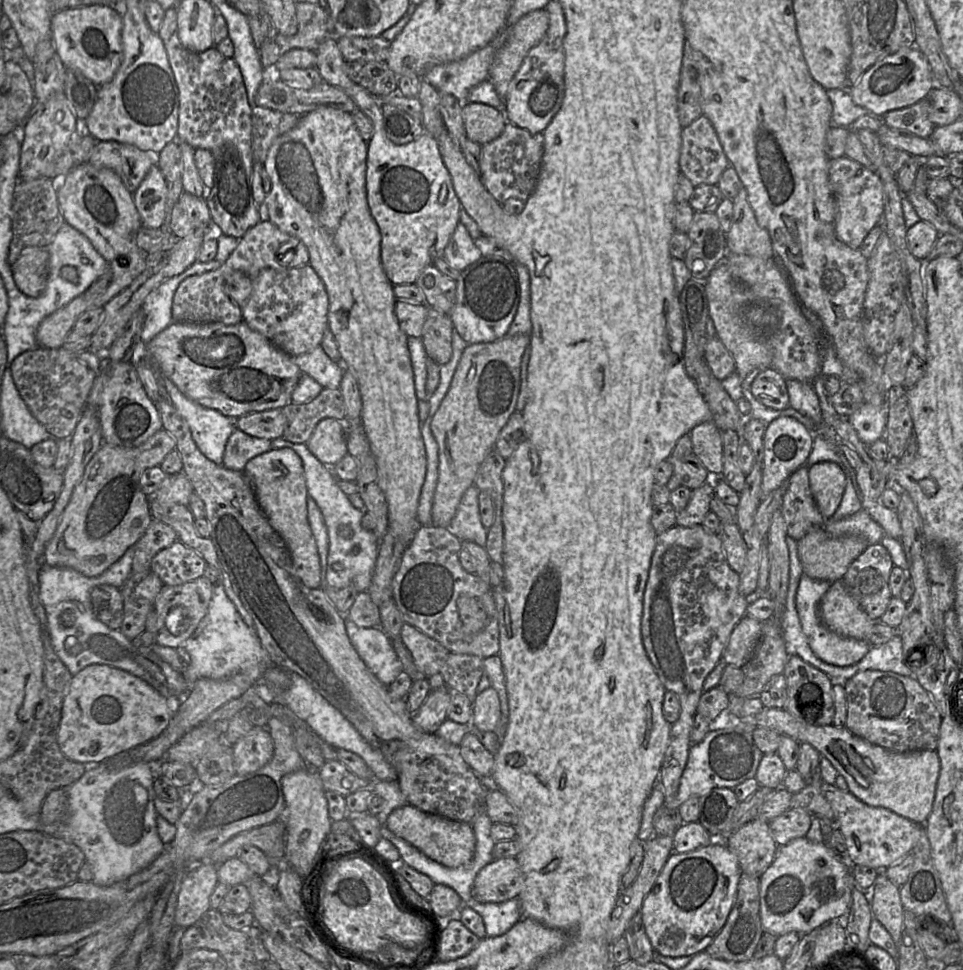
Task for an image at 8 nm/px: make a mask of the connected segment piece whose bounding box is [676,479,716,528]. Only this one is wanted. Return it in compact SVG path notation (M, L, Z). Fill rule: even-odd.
M711 479L698 489L691 491L687 506L677 513L677 526L687 528L702 524L705 515L710 511L710 500L714 495L714 480L716 479Z

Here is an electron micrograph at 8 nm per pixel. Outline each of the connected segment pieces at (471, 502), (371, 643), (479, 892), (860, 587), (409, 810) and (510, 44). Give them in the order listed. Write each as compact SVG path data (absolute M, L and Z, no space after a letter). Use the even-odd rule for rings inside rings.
M471 485L463 494L449 530L462 542L472 541L485 547L488 529L481 522L479 512L480 490Z
M344 616L348 637L355 650L386 686L389 686L402 671L402 663L393 643L381 626L359 627Z
M516 857L493 859L477 874L472 887L475 900L500 903L518 898L524 875Z
M881 543L870 545L852 562L841 579L874 621L880 621L892 599L889 579L893 567L891 555Z
M410 804L394 809L386 825L396 836L409 842L427 857L450 868L464 866L471 862L476 849L476 837L469 823L451 820L436 814L424 812Z
M546 9L523 15L511 28L505 43L497 50L489 70L489 80L505 103L509 85L524 58L544 37L549 26Z

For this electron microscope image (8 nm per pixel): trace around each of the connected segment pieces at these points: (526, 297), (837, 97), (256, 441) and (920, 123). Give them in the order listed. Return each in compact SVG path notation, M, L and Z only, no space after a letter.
M516 262L514 266L520 283L520 303L515 318L506 336L517 334L530 335L532 333L531 322L531 296L530 275L526 266Z
M828 89L826 93L832 103L832 125L850 128L854 121L870 113L853 101L850 89Z
M236 428L227 441L223 465L230 470L243 471L250 459L271 449L271 440L249 435Z
M927 97L917 103L887 112L882 121L893 129L905 130L918 137L929 139L935 125L929 120L930 103Z

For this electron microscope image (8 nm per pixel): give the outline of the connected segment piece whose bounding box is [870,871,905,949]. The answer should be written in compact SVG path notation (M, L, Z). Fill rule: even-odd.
M879 871L870 890L873 918L876 918L890 933L899 949L904 929L904 907L900 898L900 887Z

